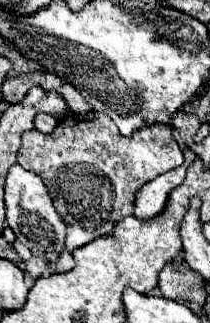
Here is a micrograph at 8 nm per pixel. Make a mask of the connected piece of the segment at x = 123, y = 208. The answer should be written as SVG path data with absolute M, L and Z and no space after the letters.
M86 112L86 114L74 114L58 122L52 134L44 136L36 130L28 130L22 136L22 146L18 150L18 164L26 170L36 172L42 176L48 194L54 202L54 208L64 218L68 236L66 236L66 250L80 248L88 242L92 242L98 236L110 234L114 224L124 220L126 216L134 214L134 194L152 178L180 166L184 162L182 150L172 138L172 128L168 124L152 124L136 130L132 136L122 136L112 122L110 116L98 114L98 112Z

